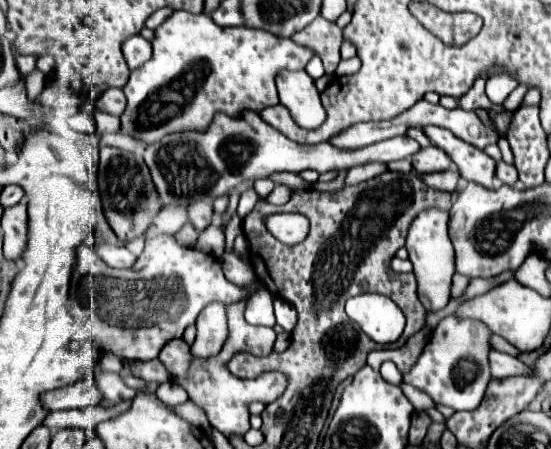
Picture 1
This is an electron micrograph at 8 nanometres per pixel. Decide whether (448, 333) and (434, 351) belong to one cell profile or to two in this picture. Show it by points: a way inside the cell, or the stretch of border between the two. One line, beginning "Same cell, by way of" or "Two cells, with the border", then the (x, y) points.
Same cell, by way of (446, 345)

